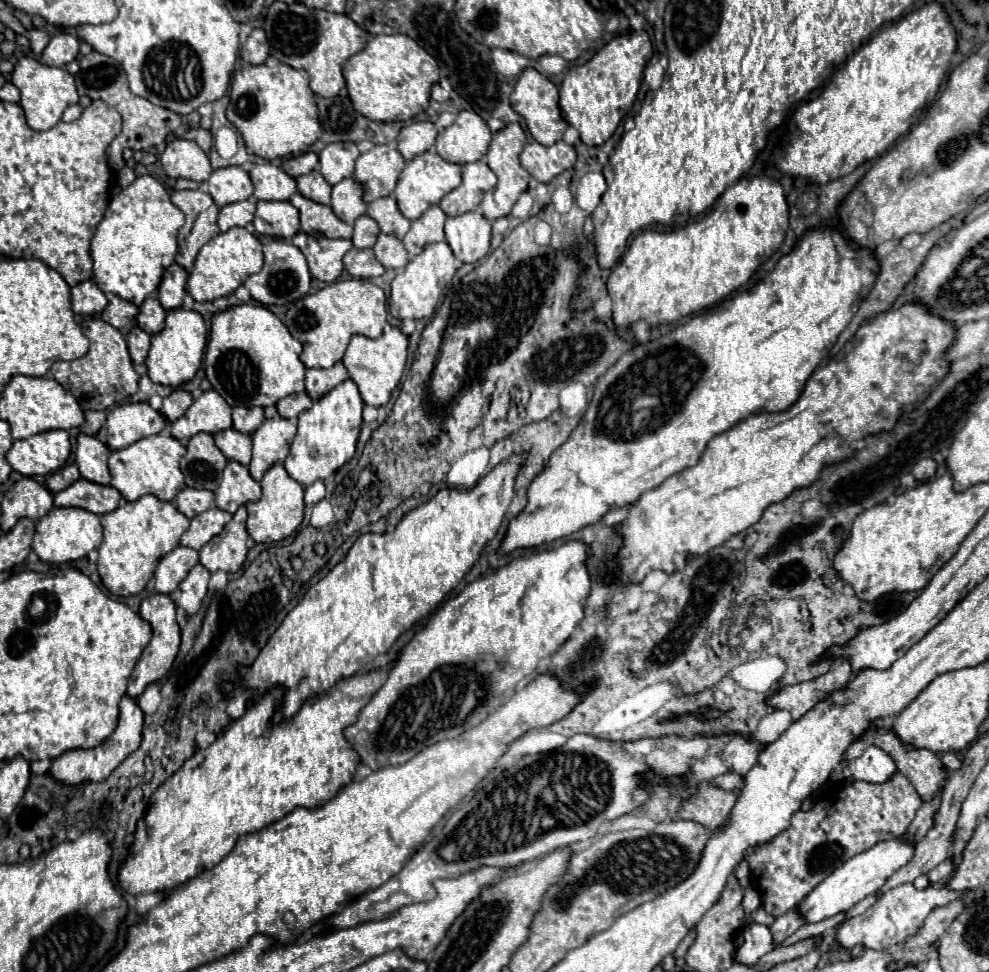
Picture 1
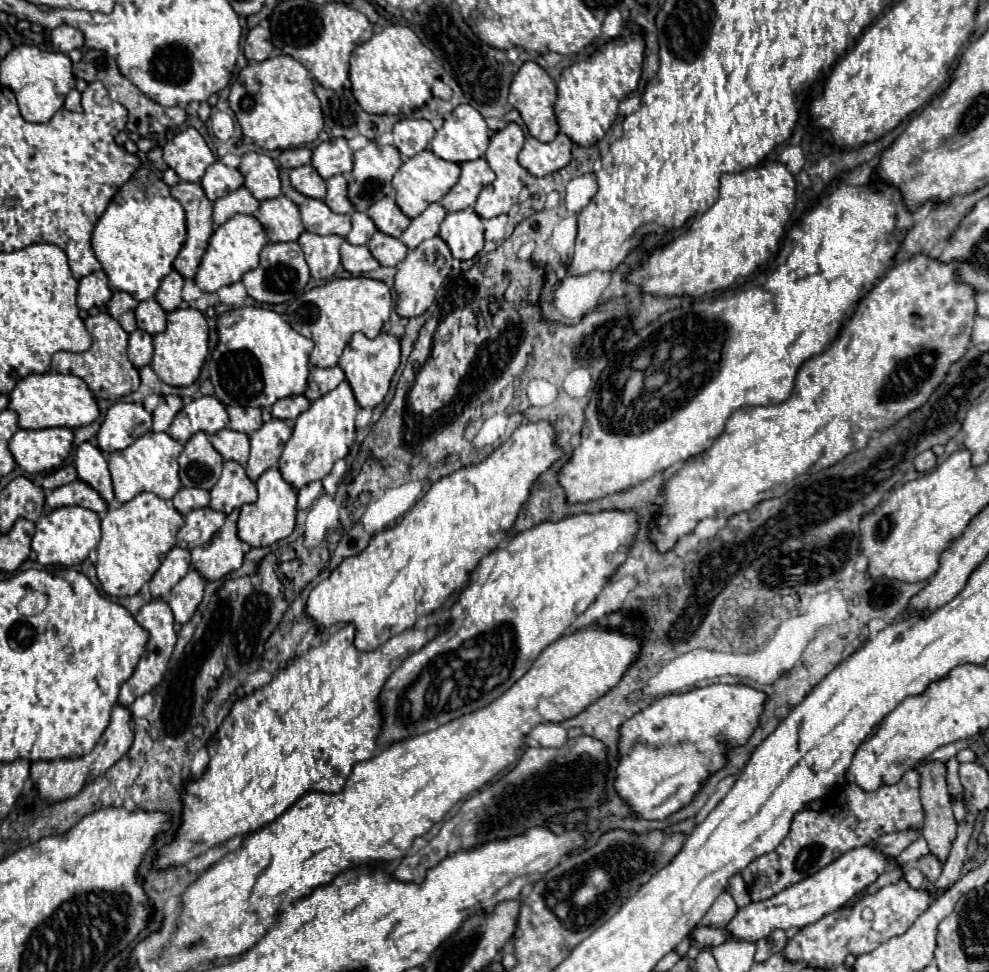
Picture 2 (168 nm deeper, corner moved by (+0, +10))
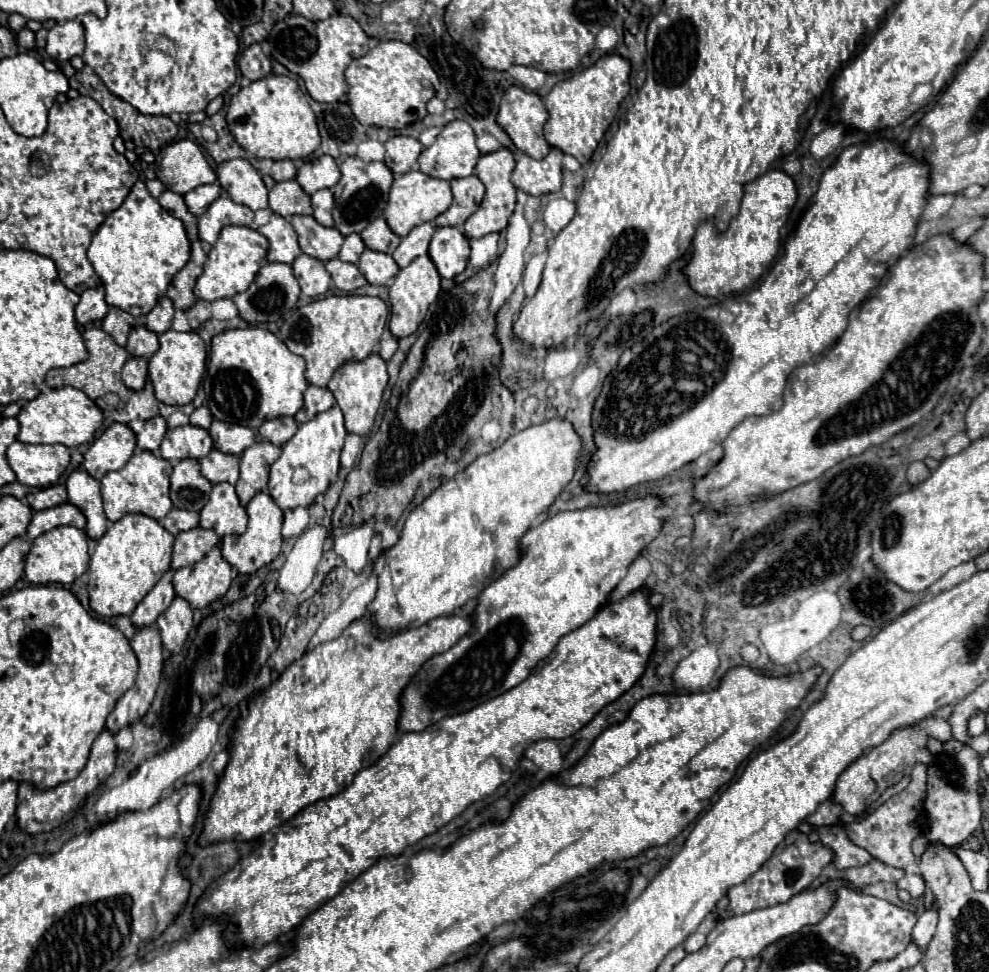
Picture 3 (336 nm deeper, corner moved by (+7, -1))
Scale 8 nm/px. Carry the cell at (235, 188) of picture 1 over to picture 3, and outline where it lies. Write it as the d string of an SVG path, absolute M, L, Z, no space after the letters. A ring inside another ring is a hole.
M217 183L213 185L201 185L189 193L183 195L187 209L195 215L201 217L201 211L205 211L205 207L209 207L209 203L213 203L213 199L217 199L221 193L221 187Z

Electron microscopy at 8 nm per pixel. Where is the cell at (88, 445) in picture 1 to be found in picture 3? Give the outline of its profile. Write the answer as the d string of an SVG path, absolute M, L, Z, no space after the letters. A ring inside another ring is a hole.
M77 469L69 475L65 485L67 485L67 493L69 493L67 501L73 503L75 507L81 507L81 513L87 519L87 527L85 527L87 537L91 537L91 539L103 537L109 521L103 513L99 483L87 471Z

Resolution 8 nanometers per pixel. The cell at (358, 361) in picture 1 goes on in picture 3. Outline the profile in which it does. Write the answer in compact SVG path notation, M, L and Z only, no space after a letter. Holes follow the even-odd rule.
M377 353L369 355L365 361L347 363L347 365L343 365L335 371L335 375L329 381L327 389L333 393L339 409L345 415L347 433L357 433L357 435L365 437L373 429L375 415L377 415L379 405L381 405L381 395L383 395L383 389L387 385L387 379L389 379L387 365Z

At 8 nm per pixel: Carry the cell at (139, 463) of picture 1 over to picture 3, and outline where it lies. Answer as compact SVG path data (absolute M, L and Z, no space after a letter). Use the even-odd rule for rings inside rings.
M137 449L127 465L119 471L111 471L101 479L101 495L103 495L103 509L109 521L119 521L127 513L141 513L155 521L161 521L173 507L169 499L169 477L171 477L171 463L157 457L155 453Z

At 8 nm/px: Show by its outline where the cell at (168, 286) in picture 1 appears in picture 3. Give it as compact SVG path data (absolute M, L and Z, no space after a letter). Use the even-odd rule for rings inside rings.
M161 297L157 307L147 315L147 321L145 321L145 327L157 335L165 333L167 329L171 329L171 321L173 321L173 303L169 301L169 297Z

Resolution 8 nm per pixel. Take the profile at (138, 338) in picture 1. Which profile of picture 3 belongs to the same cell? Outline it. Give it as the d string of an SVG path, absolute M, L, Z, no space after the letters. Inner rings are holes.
M129 357L121 371L121 379L129 389L141 391L145 387L145 379L147 379L147 361Z

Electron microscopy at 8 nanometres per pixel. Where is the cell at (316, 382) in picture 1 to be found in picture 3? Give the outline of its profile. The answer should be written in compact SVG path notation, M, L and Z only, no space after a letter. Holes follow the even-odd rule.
M309 385L305 391L305 405L303 409L295 415L297 423L305 423L311 421L317 413L323 413L327 409L331 409L335 405L335 399L331 395L329 389L321 389L315 385Z

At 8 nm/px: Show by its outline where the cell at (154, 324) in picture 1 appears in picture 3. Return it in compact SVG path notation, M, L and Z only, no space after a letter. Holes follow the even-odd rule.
M135 327L129 335L129 343L127 343L125 349L129 351L131 357L149 359L159 349L159 339L147 327Z

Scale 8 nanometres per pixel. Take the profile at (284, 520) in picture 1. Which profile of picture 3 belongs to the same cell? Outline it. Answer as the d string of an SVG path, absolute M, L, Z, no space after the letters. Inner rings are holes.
M257 493L249 505L245 507L249 515L247 531L243 535L227 535L221 539L221 555L223 559L235 567L243 575L255 575L261 567L269 565L281 551L281 509L273 503L273 499L267 493Z

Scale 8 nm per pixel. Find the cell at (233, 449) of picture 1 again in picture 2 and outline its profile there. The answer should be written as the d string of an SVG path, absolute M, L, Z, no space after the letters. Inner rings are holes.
M224 428L224 430L216 432L216 434L212 434L210 436L210 442L222 454L224 460L236 460L242 466L246 466L248 454L250 454L248 434L236 432L232 428Z

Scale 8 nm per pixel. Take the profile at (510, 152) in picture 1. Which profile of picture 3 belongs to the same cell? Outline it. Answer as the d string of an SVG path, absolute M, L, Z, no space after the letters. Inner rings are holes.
M499 149L495 153L487 153L487 155L479 157L475 171L477 171L477 177L481 179L481 183L487 187L487 191L485 191L481 207L463 225L465 237L479 239L479 237L485 237L489 233L499 233L507 227L507 221L515 209L515 191L517 191L511 183L513 169L515 169L515 159L513 159L513 153L509 149Z

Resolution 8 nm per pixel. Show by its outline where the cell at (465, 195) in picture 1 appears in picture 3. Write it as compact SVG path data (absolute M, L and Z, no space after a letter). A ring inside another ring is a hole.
M477 175L453 179L451 189L453 189L451 207L435 219L439 227L461 227L467 221L467 217L479 209L481 199L485 195L485 187Z

